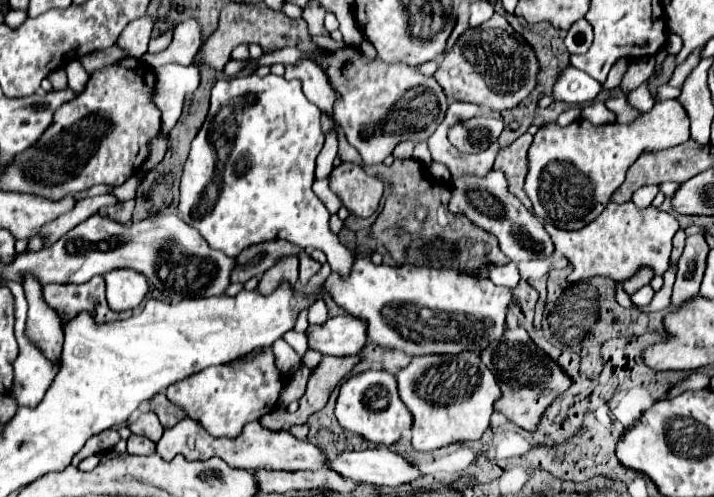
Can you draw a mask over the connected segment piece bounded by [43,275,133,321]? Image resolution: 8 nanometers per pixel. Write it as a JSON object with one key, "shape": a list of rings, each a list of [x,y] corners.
{"shape":[[[101,275],[85,285],[45,285],[43,297],[59,315],[77,315],[81,307],[93,307],[95,319],[127,319],[131,311],[111,311],[105,301],[105,281]]]}

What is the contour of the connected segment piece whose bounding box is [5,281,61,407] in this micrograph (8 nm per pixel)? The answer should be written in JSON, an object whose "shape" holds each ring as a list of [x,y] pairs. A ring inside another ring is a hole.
{"shape":[[[9,281],[9,285],[5,285],[11,293],[13,293],[13,299],[15,299],[15,337],[17,337],[17,343],[19,343],[19,357],[15,361],[15,381],[13,381],[13,397],[19,405],[27,405],[27,407],[35,407],[39,405],[41,397],[47,393],[49,385],[53,383],[57,371],[59,371],[59,365],[61,365],[61,359],[59,361],[51,361],[47,359],[41,349],[37,349],[37,345],[33,345],[25,333],[25,319],[27,319],[27,301],[23,297],[23,287],[17,285],[15,281]]]}

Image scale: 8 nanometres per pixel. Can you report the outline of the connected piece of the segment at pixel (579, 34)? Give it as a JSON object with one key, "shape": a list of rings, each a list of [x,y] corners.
{"shape":[[[575,21],[567,35],[565,35],[565,47],[569,49],[569,53],[585,53],[593,43],[593,29],[587,21]]]}

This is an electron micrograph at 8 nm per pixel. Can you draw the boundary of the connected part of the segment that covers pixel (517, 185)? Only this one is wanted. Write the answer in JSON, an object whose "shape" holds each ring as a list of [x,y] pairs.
{"shape":[[[525,133],[517,141],[513,141],[513,145],[509,145],[507,149],[501,149],[497,153],[495,167],[505,173],[507,181],[509,181],[509,191],[534,214],[532,203],[529,197],[527,197],[527,193],[523,191],[525,173],[527,173],[527,165],[529,165],[527,151],[531,147],[531,141],[533,141],[533,135]]]}

